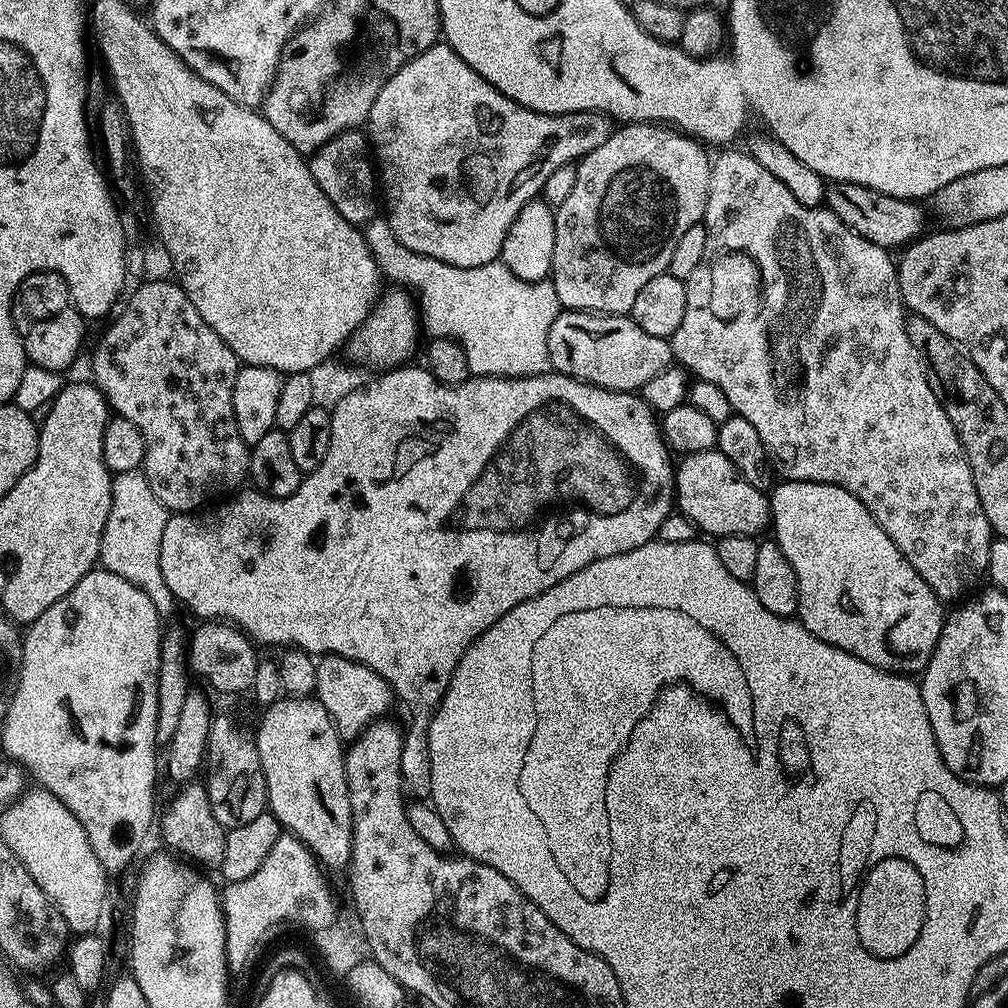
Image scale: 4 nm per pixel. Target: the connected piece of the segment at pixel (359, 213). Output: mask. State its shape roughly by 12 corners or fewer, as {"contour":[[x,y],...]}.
{"contour":[[363,131],[330,138],[308,169],[346,222],[377,219]]}

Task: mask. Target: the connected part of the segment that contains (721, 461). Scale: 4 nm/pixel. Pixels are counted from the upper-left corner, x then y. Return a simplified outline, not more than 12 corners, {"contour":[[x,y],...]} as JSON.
{"contour":[[718,450],[675,465],[675,507],[712,538],[756,536],[772,505]]}

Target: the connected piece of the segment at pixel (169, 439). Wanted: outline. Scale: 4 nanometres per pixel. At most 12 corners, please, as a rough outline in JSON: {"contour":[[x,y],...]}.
{"contour":[[179,283],[111,317],[90,380],[169,513],[239,489],[234,350]]}

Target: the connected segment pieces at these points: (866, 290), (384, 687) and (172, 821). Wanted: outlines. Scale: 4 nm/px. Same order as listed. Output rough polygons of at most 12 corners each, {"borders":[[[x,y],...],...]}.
{"borders":[[[712,160],[675,363],[942,602],[994,533],[893,253]],[[316,660],[315,699],[341,741],[389,715],[394,693],[370,666]],[[189,782],[158,816],[165,849],[219,869],[226,829],[205,785]]]}

